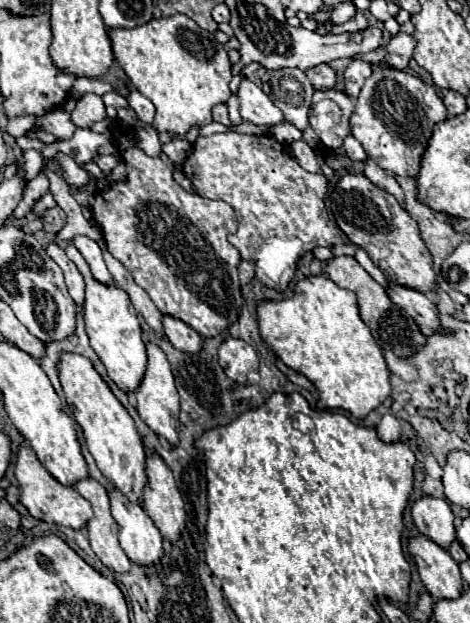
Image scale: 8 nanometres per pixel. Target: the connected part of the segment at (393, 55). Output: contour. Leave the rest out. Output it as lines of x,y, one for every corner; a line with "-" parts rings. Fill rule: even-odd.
398,33
392,37
392,41
386,45
386,65
394,67
394,69
406,69
408,61
412,59
414,53
414,37
408,33

